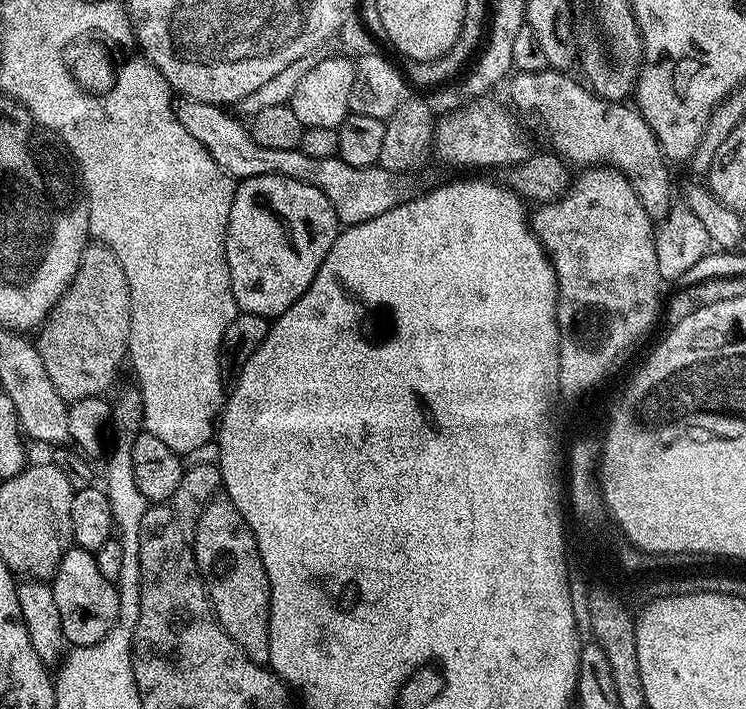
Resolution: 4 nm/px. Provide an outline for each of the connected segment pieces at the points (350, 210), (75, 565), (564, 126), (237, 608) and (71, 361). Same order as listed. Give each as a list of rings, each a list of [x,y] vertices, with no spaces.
[[[180,98],[175,101],[174,107],[178,122],[182,122],[182,126],[186,126],[187,132],[194,138],[198,138],[198,142],[202,142],[202,146],[206,146],[210,158],[214,158],[214,162],[218,162],[218,166],[222,166],[222,170],[226,170],[226,174],[230,174],[232,179],[237,182],[249,180],[255,176],[285,176],[294,178],[298,182],[306,182],[310,186],[322,190],[322,194],[326,194],[326,198],[330,198],[330,206],[334,206],[341,225],[344,226],[361,224],[367,220],[378,218],[378,214],[386,214],[386,210],[396,207],[398,203],[398,197],[396,197],[397,177],[386,171],[385,168],[379,166],[355,168],[347,164],[345,160],[341,160],[339,155],[323,160],[322,158],[310,158],[310,154],[302,154],[299,148],[270,150],[270,146],[258,146],[258,142],[254,142],[249,125],[245,121],[243,124],[242,121],[235,120],[228,113],[231,111],[227,107],[218,104]]]
[[[69,548],[60,560],[50,585],[55,605],[61,615],[65,641],[77,648],[102,642],[102,638],[106,638],[106,634],[118,619],[118,588],[113,581],[102,575],[102,570],[98,570],[95,555],[85,548]]]
[[[564,70],[516,72],[506,84],[508,96],[512,99],[511,107],[517,113],[525,112],[526,115],[533,116],[544,127],[549,142],[553,144],[549,145],[556,155],[567,161],[569,165],[588,164],[584,166],[607,166],[616,169],[628,179],[634,194],[638,194],[638,202],[642,202],[642,210],[646,210],[650,219],[654,222],[663,220],[674,203],[672,176],[668,173],[669,161],[664,158],[664,151],[656,141],[654,130],[650,130],[650,126],[635,107],[627,108],[629,106],[627,103],[604,100],[585,87],[579,79],[576,81],[574,77],[568,75],[572,74]]]
[[[217,495],[202,510],[194,534],[194,554],[212,601],[212,611],[224,633],[252,661],[267,663],[272,595],[266,566],[262,566],[262,554],[258,554],[258,542],[250,526],[246,526],[246,518],[238,514],[238,506],[227,495]]]
[[[89,243],[82,254],[78,270],[70,286],[58,298],[58,302],[48,312],[43,324],[34,336],[34,343],[41,355],[42,363],[53,382],[55,390],[67,402],[104,396],[107,388],[116,380],[120,367],[128,360],[130,342],[130,286],[118,258],[105,244]]]

